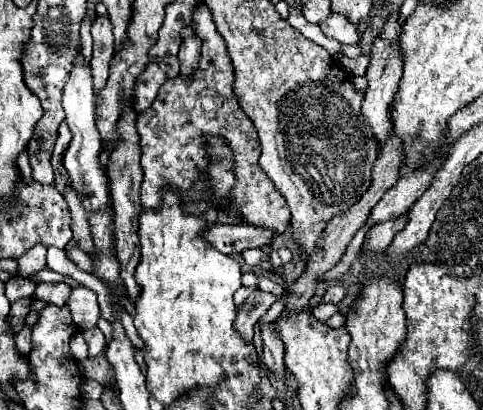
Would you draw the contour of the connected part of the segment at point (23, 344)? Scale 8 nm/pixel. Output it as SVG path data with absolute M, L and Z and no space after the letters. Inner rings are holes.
M24 326L18 332L18 336L16 336L16 350L18 350L18 354L22 358L26 358L28 352L30 352L30 332L32 332L32 328L30 326Z

